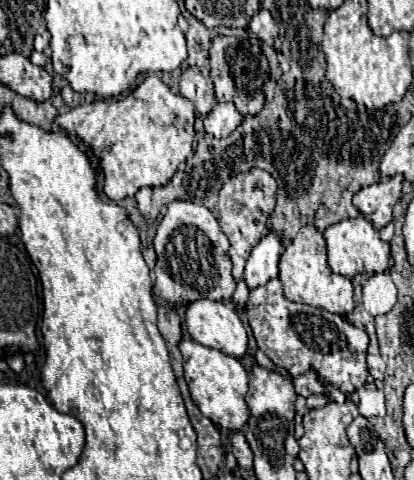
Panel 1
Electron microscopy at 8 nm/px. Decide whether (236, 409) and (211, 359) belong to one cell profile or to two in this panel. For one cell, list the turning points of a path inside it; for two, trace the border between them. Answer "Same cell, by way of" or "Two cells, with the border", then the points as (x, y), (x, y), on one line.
Same cell, by way of (226, 376)

